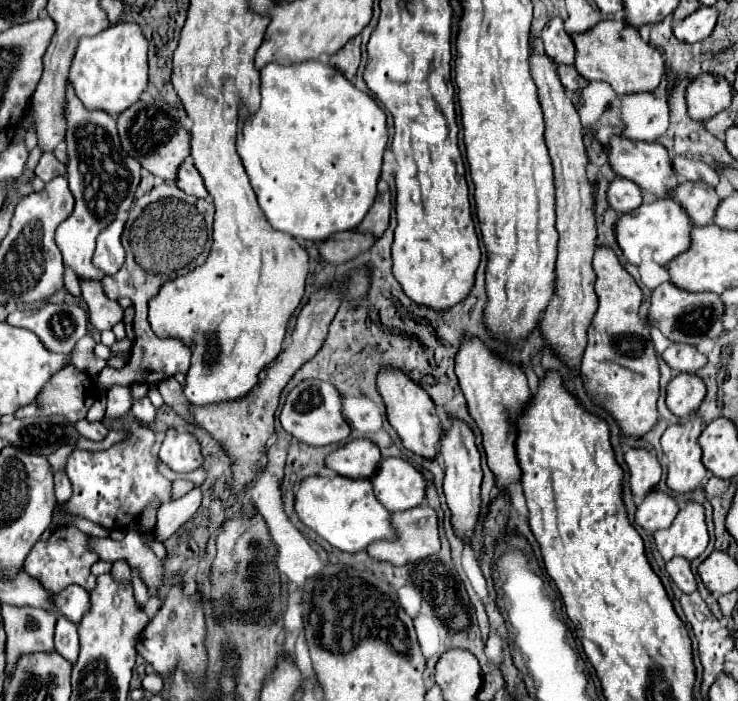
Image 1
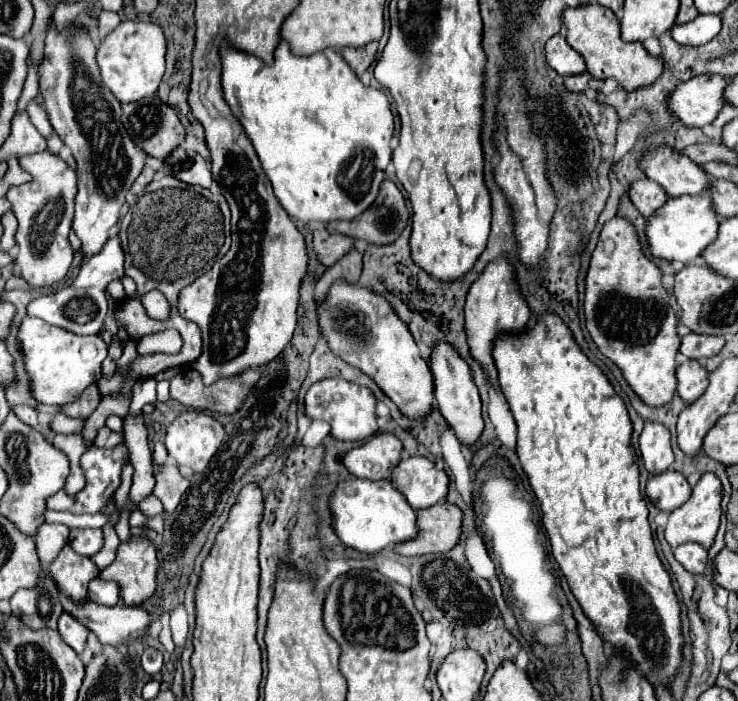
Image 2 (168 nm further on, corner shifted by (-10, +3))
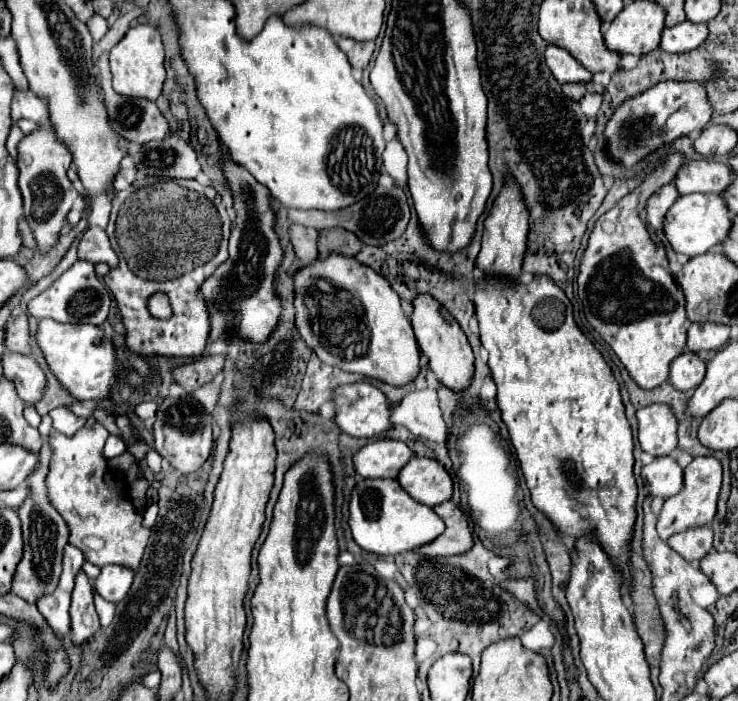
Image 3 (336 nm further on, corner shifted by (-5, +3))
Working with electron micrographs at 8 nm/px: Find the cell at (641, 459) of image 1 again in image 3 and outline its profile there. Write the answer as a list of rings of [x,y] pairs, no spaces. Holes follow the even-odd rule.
[[[651,405],[637,411],[641,449],[653,457],[671,455],[677,447],[677,421],[667,405]]]

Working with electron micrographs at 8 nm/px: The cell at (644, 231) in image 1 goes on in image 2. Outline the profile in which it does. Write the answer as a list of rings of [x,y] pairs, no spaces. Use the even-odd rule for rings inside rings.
[[[682,195],[670,197],[662,209],[656,211],[654,217],[646,223],[646,237],[650,245],[650,253],[668,261],[694,261],[718,235],[718,217],[712,207],[710,195]]]

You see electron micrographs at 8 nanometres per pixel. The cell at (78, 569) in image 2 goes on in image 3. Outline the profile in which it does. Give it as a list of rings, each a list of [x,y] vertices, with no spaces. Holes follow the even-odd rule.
[[[79,571],[71,593],[71,641],[81,643],[99,631],[99,617],[93,603],[93,585],[89,577]]]

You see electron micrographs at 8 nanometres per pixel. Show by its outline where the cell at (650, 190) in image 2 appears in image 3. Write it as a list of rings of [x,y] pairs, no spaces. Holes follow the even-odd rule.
[[[669,183],[669,185],[663,185],[661,189],[657,189],[653,195],[651,195],[651,199],[645,203],[645,211],[647,211],[647,223],[655,229],[655,231],[659,231],[661,227],[663,227],[663,217],[665,217],[665,213],[669,211],[669,207],[675,203],[675,199],[679,197],[679,193],[677,193],[677,189],[675,189],[675,185],[673,183]]]

